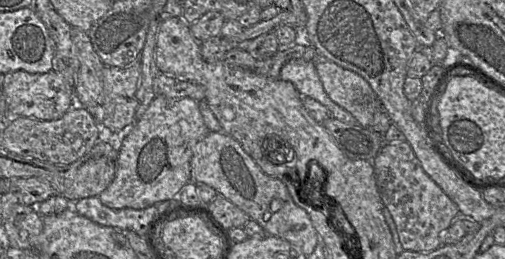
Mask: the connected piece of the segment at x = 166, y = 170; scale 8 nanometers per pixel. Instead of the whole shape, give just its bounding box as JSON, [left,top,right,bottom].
[98,95,209,209]

